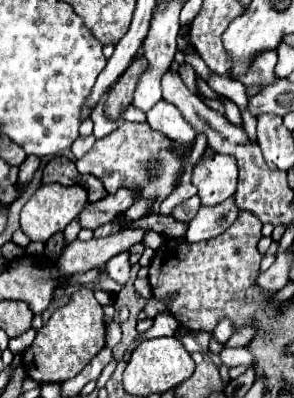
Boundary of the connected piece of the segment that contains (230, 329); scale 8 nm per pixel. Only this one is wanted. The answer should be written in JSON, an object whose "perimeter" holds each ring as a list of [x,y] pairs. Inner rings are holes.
{"perimeter":[[[223,318],[223,320],[219,320],[219,324],[215,326],[215,330],[213,330],[213,336],[215,338],[219,338],[221,342],[225,342],[223,338],[231,338],[231,334],[235,332],[235,326],[233,326],[233,322],[229,320],[229,318]]]}

